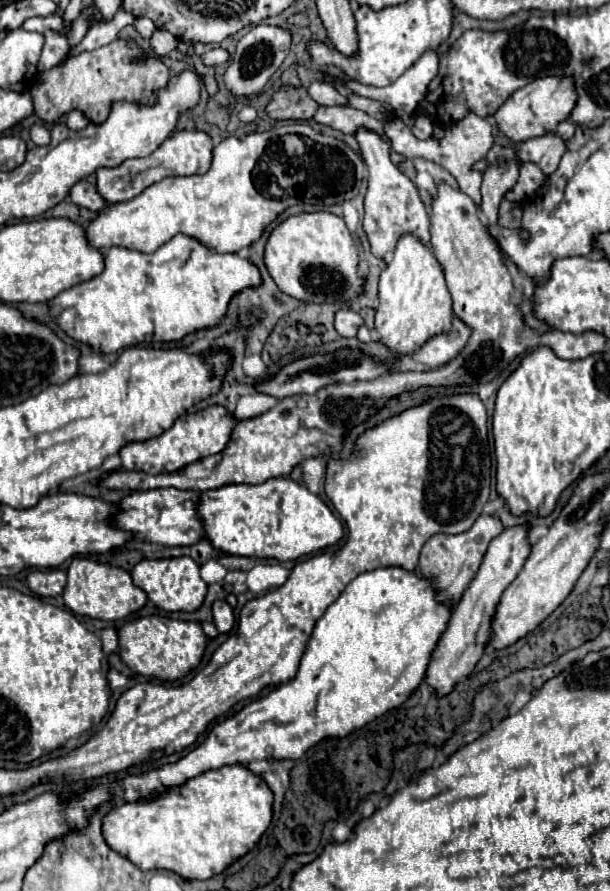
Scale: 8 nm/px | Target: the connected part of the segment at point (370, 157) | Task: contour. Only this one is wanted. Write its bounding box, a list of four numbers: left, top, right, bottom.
[356,130,430,258]

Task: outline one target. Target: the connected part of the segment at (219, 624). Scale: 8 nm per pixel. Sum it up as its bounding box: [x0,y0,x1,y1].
[212,600,234,632]

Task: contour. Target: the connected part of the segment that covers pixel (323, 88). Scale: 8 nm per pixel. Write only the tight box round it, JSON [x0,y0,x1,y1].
[308,82,346,106]

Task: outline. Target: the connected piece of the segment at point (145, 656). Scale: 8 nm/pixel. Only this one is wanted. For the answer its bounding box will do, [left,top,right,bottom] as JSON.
[118,616,206,682]

